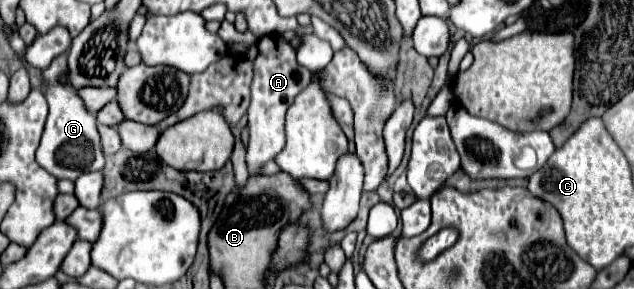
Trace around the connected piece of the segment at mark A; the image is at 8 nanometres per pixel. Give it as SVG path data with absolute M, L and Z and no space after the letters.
M263 36L259 42L259 54L255 58L255 80L251 84L251 106L249 106L249 146L247 146L247 168L253 176L261 174L265 162L275 160L275 156L285 146L285 112L293 98L309 84L311 70L303 68L295 60L295 50L289 42L279 36Z

